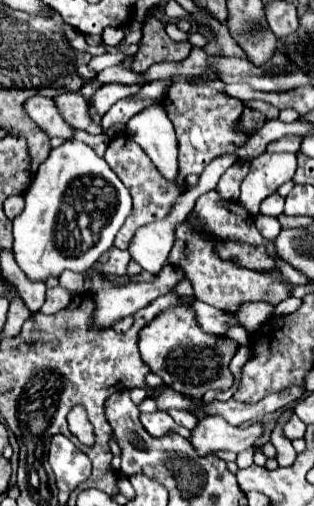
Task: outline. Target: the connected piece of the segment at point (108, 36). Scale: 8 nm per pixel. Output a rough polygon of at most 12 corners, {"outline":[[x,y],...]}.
{"outline":[[107,28],[103,42],[117,48],[125,32],[123,28]]}

